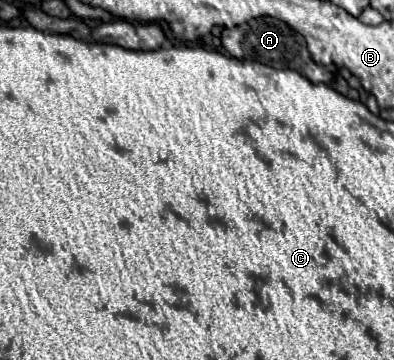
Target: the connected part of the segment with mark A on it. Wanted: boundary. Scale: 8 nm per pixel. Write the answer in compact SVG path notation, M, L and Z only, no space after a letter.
M255 18L251 22L245 22L241 26L235 28L223 28L223 44L225 48L231 52L231 56L235 58L245 58L245 60L255 60L273 68L291 68L301 72L305 78L309 78L311 82L323 82L329 84L337 72L335 64L317 64L311 60L311 54L307 50L305 38L291 30L287 24L283 24L281 20L275 18Z

